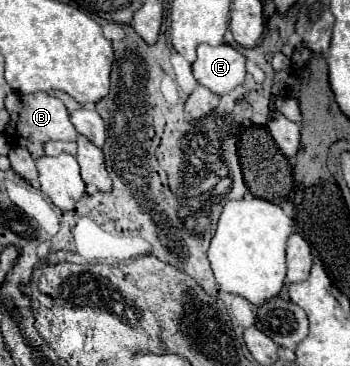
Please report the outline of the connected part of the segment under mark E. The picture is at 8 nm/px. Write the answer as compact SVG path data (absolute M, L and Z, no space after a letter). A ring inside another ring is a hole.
M199 45L197 47L197 59L193 61L193 75L199 81L199 85L207 87L215 95L223 95L231 89L235 89L245 79L245 57L237 53L231 45Z

